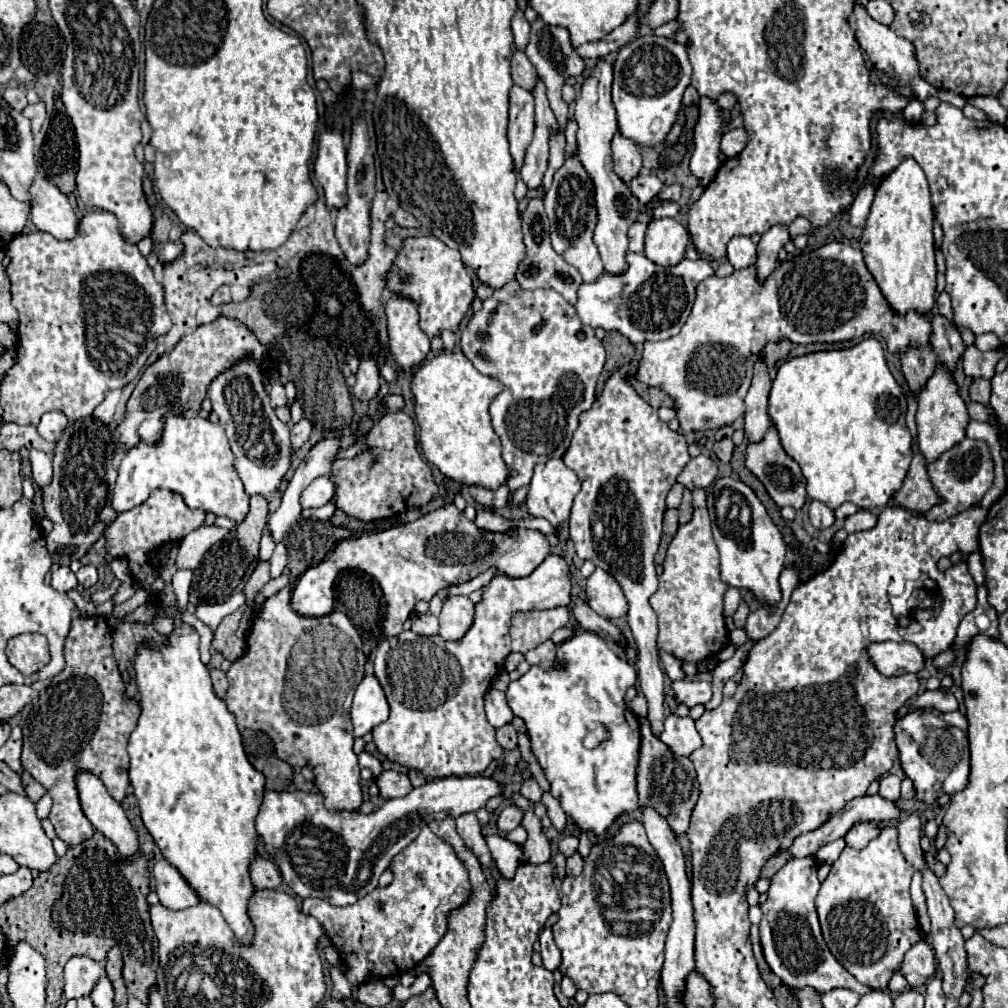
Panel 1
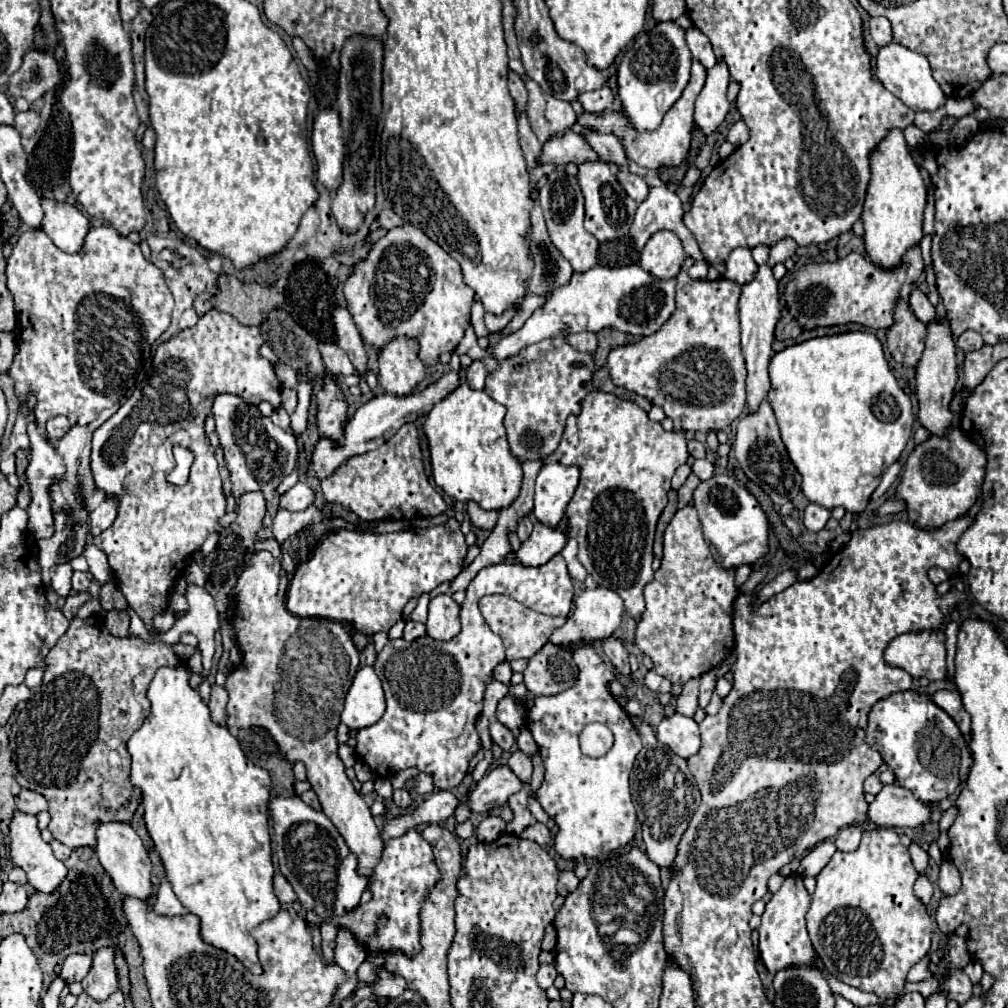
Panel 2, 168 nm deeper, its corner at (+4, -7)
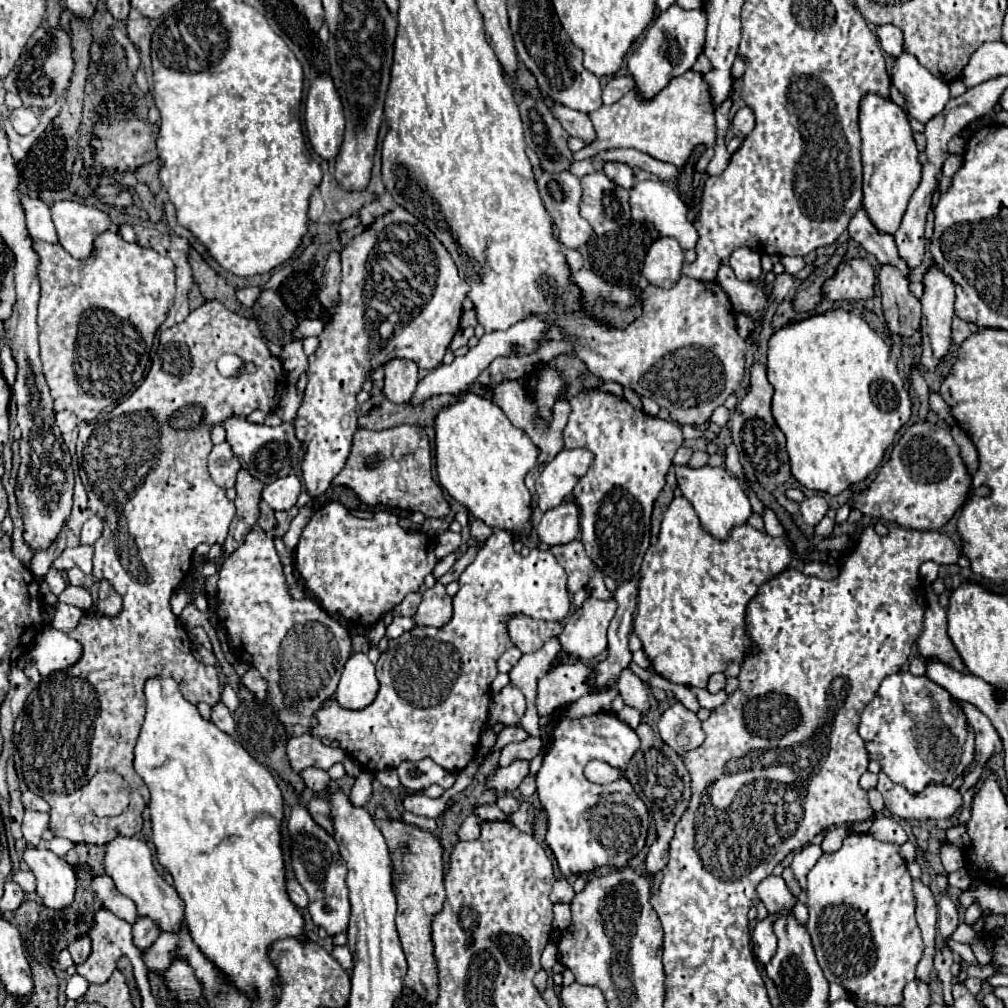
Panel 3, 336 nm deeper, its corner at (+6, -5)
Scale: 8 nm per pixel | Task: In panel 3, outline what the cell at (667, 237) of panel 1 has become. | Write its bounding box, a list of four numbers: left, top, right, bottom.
[642,237,684,289]

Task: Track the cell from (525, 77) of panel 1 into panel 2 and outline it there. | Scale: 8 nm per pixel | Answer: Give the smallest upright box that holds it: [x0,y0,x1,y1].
[522,75,576,141]

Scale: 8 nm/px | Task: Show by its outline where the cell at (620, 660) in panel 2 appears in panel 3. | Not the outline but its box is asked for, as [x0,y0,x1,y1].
[612,669,650,715]

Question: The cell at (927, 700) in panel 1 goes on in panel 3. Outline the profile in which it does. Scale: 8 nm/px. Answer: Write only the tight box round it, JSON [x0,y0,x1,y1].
[960,703,1002,793]

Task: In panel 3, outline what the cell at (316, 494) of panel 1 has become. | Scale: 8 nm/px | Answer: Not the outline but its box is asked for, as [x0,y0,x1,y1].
[262,475,302,511]

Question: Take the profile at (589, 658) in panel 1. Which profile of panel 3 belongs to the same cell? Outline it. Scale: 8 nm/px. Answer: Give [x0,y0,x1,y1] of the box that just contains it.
[536,711,650,877]

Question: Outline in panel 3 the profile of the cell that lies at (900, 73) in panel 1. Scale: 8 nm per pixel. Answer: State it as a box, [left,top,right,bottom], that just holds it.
[892,53,948,123]

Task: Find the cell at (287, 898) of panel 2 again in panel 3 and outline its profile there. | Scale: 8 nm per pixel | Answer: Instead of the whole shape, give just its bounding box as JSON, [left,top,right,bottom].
[288,877,308,909]

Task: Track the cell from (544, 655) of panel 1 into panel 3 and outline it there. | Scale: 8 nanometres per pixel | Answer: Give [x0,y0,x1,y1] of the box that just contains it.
[538,661,594,715]

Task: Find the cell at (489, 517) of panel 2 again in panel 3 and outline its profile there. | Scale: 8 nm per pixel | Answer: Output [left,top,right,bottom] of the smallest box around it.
[470,519,492,541]

